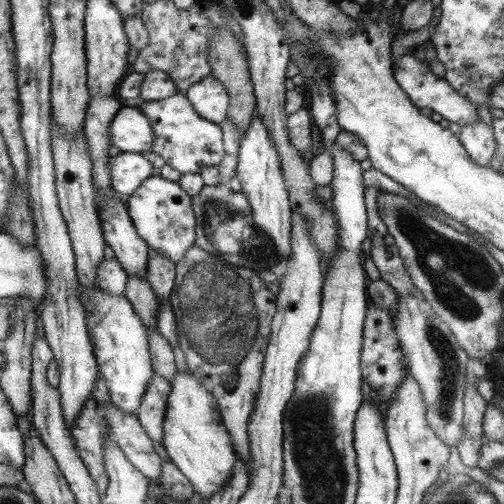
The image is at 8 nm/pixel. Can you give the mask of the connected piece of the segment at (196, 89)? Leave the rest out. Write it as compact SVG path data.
M212 75L192 85L184 95L192 103L200 118L218 125L227 118L230 97L226 87Z

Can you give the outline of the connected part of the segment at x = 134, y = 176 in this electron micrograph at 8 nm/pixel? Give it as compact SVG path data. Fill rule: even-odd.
M124 152L111 158L111 185L118 194L130 196L152 176L152 163L142 153Z

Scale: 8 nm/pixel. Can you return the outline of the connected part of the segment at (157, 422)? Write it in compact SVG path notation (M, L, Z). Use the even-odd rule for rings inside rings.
M155 374L151 384L145 389L137 417L146 434L153 442L163 444L163 424L167 410L168 396L172 385L161 376Z

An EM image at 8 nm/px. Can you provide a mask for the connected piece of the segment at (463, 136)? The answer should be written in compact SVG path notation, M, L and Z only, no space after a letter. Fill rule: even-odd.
M482 119L465 124L459 135L466 152L482 166L489 166L495 151L494 129Z

